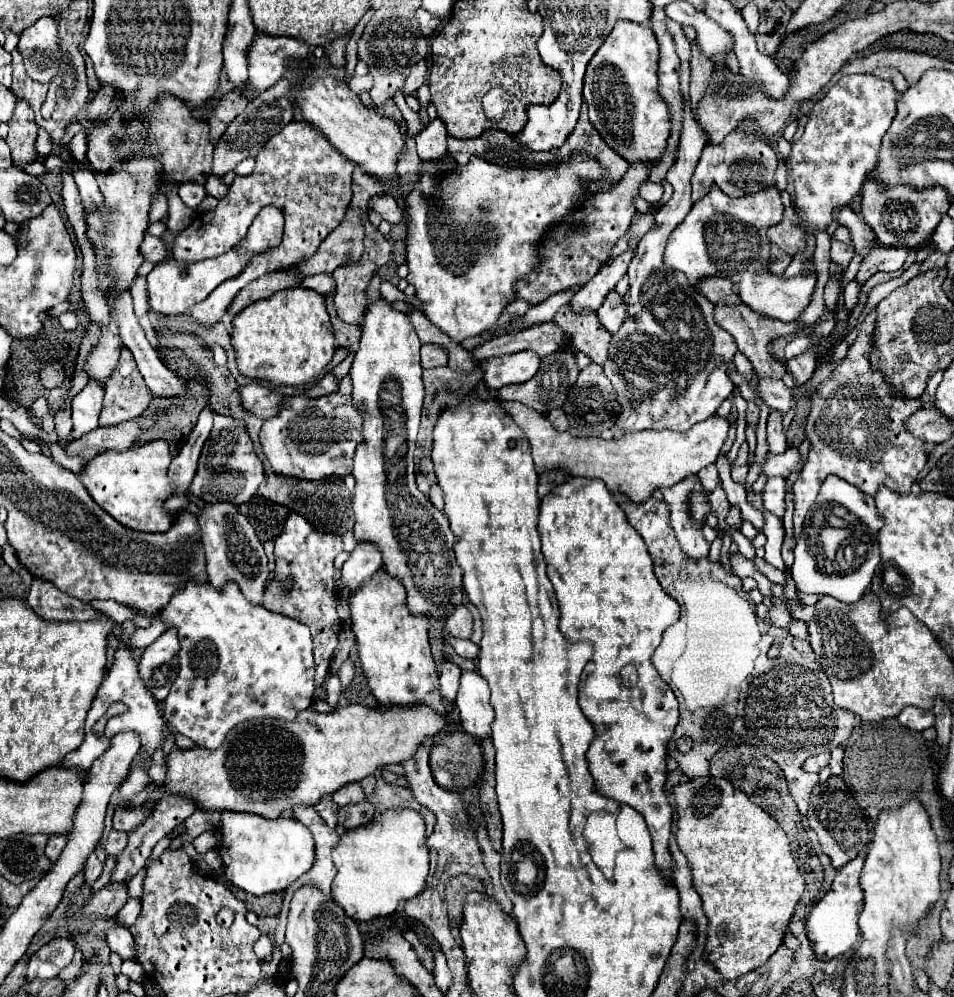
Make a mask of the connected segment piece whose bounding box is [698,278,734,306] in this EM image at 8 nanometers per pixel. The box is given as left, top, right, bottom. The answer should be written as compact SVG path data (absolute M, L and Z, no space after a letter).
M708 278L708 280L702 280L702 284L700 284L700 292L706 296L706 298L710 298L710 302L716 306L720 300L724 300L722 298L722 292L726 292L726 290L732 290L732 282L730 280L724 280L724 278Z

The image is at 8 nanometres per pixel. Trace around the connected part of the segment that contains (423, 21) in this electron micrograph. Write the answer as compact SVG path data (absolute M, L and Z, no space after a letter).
M420 8L420 12L418 12L418 22L420 22L422 32L424 32L426 36L432 36L432 34L440 28L442 18L438 18L438 16L434 16L434 14L428 14L424 8Z

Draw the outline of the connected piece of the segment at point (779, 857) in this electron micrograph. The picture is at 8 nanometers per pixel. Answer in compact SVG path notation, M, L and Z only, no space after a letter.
M696 778L674 786L678 808L678 846L692 866L694 888L702 896L708 916L708 942L704 958L728 980L736 980L762 966L788 934L788 922L804 892L804 878L794 862L788 836L760 806L724 778Z

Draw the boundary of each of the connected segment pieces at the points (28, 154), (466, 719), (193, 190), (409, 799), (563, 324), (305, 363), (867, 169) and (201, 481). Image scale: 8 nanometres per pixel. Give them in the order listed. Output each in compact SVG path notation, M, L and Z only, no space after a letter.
M18 100L14 120L10 120L8 126L10 126L10 132L8 132L6 142L8 142L10 150L12 150L12 160L14 160L14 164L18 168L24 170L24 166L38 160L36 146L34 146L38 126L34 122L34 112L26 104L26 100Z
M464 672L464 682L456 698L460 710L462 728L478 740L490 738L490 724L494 720L494 708L490 704L490 690L477 672Z
M184 182L180 184L180 190L178 190L182 202L188 206L188 208L198 208L200 202L208 196L204 186L202 184L194 184L194 182Z
M378 778L376 782L376 790L372 796L368 796L370 802L376 804L376 814L388 810L388 808L412 808L416 812L420 812L426 820L426 832L430 836L430 832L434 830L434 822L436 822L436 816L432 816L432 812L428 808L424 808L422 804L416 802L416 798L412 796L412 792L408 788L402 788L402 786L394 786L394 784L388 784L384 782L382 778Z
M566 304L554 314L554 324L572 336L576 350L584 352L594 364L606 362L606 352L610 346L610 334L598 324L598 316L592 312L574 314Z
M288 288L268 300L246 306L232 318L232 340L238 372L246 378L264 378L272 384L304 386L316 382L336 352L326 300L308 288Z
M850 74L842 76L828 94L816 102L812 108L812 114L808 118L806 130L798 142L792 144L790 162L792 162L792 178L796 184L796 216L800 218L800 224L808 234L816 234L816 230L826 230L826 224L832 222L832 212L840 206L850 204L850 200L858 194L860 186L870 176L876 158L878 148L882 142L882 136L892 124L894 112L896 112L896 100L898 92L890 84L890 80L882 80L872 74Z
M214 414L214 428L204 444L202 456L198 460L198 470L188 492L200 500L228 502L240 506L256 494L264 478L266 478L264 466L252 448L252 440L246 430L246 424L236 418Z

